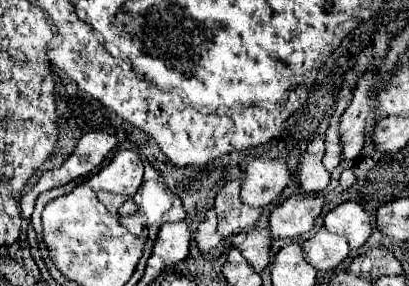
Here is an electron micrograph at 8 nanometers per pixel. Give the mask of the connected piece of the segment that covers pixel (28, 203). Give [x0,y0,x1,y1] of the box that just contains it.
[20,191,38,219]

